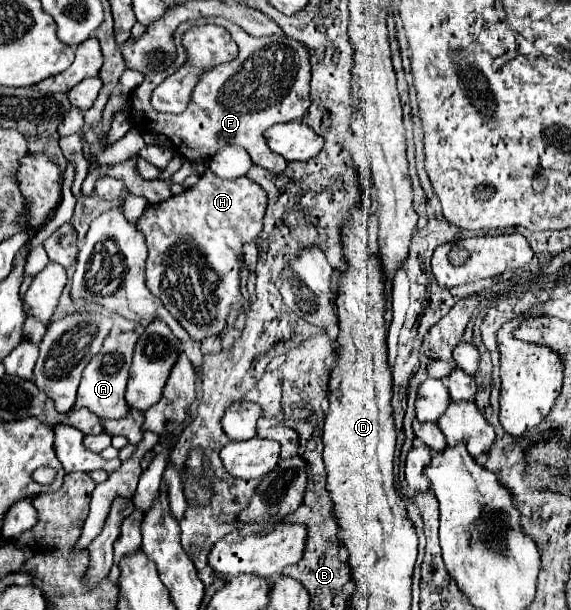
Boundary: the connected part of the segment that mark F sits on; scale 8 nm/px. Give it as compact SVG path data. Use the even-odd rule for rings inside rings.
M210 17L210 19L190 21L190 23L183 22L177 27L174 41L178 47L178 59L186 57L186 49L182 45L182 33L186 33L188 27L196 27L202 23L214 23L214 25L222 25L224 29L228 29L228 33L238 45L238 57L214 69L206 69L200 75L200 83L196 83L196 89L192 91L188 109L180 115L158 113L150 105L154 87L162 83L172 71L180 69L180 61L176 61L172 69L164 73L144 77L144 81L130 93L130 103L132 103L130 115L134 119L134 125L140 131L166 135L172 141L174 151L190 161L198 161L198 159L208 161L224 145L240 145L250 153L254 165L260 165L272 173L282 173L286 169L286 159L272 153L266 147L264 131L270 125L300 119L308 111L310 107L310 99L308 99L310 53L308 49L300 41L290 39L284 33L268 35L268 37L252 37L228 19Z

